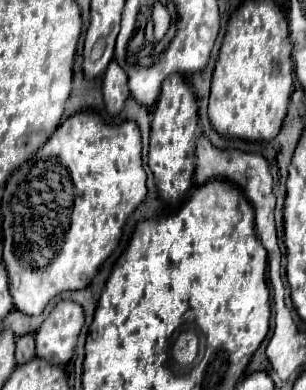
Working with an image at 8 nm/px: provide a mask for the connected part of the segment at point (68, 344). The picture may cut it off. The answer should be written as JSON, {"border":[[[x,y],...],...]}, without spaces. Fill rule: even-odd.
{"border":[[[60,300],[36,332],[36,356],[64,366],[74,354],[82,324],[82,306],[72,300]]]}

